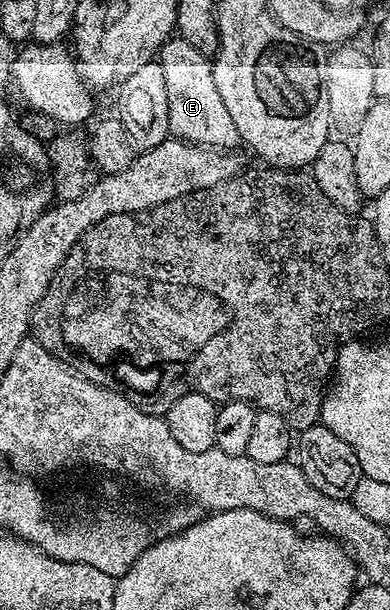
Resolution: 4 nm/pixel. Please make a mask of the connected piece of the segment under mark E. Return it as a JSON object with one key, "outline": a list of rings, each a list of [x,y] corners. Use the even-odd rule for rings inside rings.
{"outline":[[[171,38],[162,45],[162,49],[158,51],[156,63],[160,66],[160,70],[164,72],[164,90],[168,92],[168,126],[170,127],[170,136],[187,140],[193,144],[204,144],[207,148],[220,148],[223,150],[234,150],[239,147],[240,141],[236,125],[232,123],[232,118],[228,114],[228,110],[224,106],[223,100],[220,98],[220,90],[216,90],[216,78],[214,77],[214,66],[211,57],[200,54],[200,50],[196,50],[196,46],[192,46],[188,42],[184,42],[180,38]]]}

